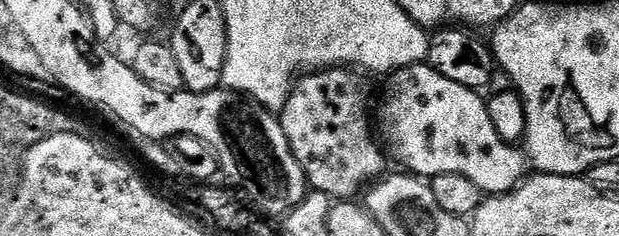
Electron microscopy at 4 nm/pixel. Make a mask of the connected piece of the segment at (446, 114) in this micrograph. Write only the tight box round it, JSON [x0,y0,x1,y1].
[376,64,527,196]

